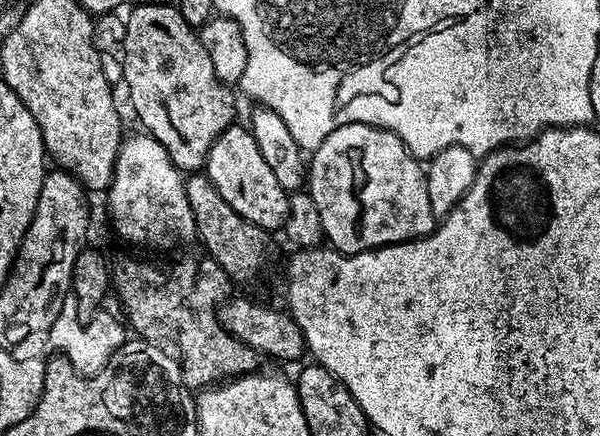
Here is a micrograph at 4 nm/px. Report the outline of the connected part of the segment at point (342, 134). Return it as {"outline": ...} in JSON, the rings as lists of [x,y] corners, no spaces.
{"outline":[[[345,124],[334,128],[328,138],[318,148],[313,149],[308,160],[308,191],[310,197],[316,202],[316,210],[320,210],[320,222],[325,239],[337,251],[344,253],[368,252],[371,248],[385,248],[387,244],[402,244],[406,240],[421,240],[423,236],[430,235],[436,227],[436,217],[432,214],[432,202],[428,202],[428,186],[423,165],[404,146],[402,139],[395,132],[387,128],[373,128],[370,124]]]}

